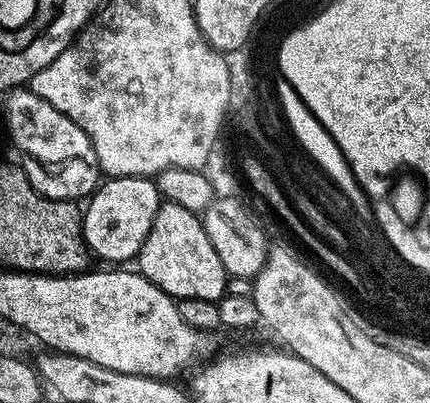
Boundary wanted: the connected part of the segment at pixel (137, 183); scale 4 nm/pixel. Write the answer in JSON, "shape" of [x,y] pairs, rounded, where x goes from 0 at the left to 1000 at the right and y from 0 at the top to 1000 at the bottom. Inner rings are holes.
{"shape":[[[323,434],[247,442],[226,471],[205,486],[207,516],[195,516],[193,524],[198,603],[205,605],[209,625],[258,643],[267,658],[288,655],[281,653],[288,643],[316,645],[333,598],[342,598],[342,578],[351,578],[351,548],[360,548],[360,529],[377,501],[377,484],[365,474],[353,442]]]}

